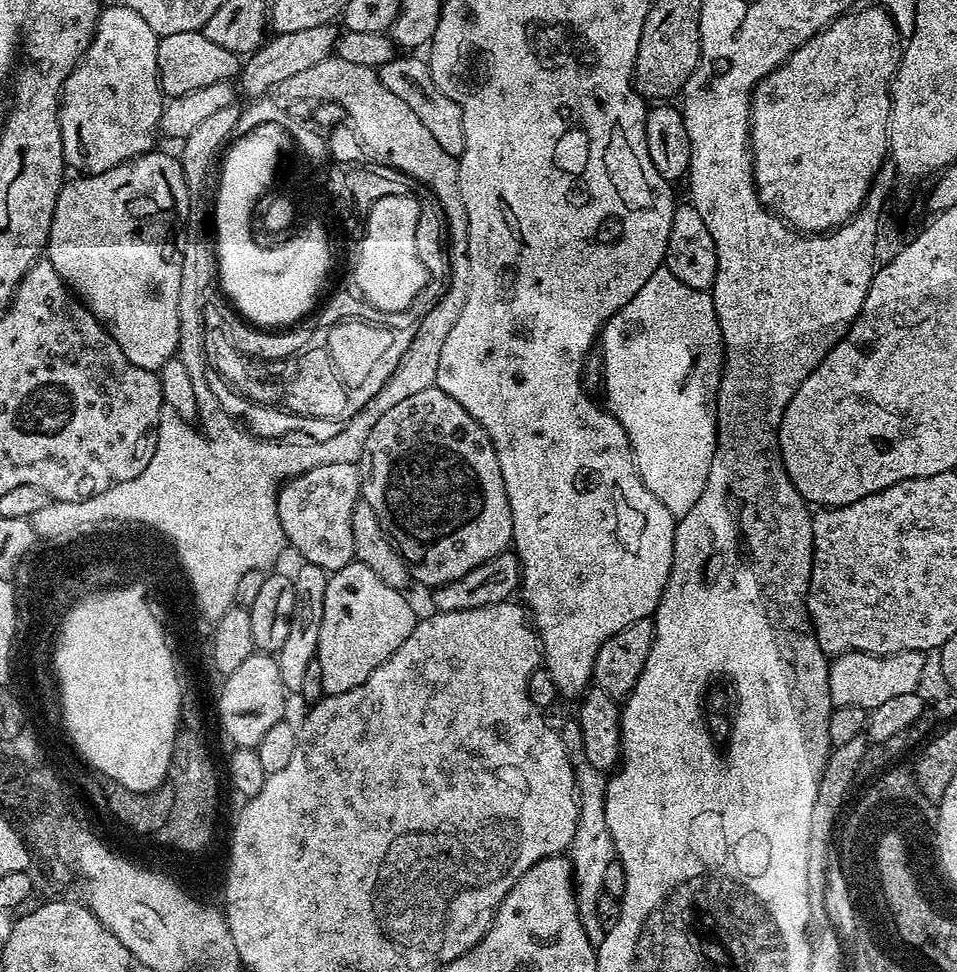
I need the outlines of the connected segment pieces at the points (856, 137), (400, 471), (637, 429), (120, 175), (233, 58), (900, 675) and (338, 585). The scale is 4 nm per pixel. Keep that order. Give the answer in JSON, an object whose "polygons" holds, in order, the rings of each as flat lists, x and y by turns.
{"polygons":[[[879,6,873,8,857,7,831,20,814,38,810,38,794,54,790,54,766,78,756,83,756,89,752,92,752,118,750,121,750,147,752,150,752,173,756,183,756,193,768,211,780,217,789,228,805,234,823,234,840,228,850,217,856,215,858,209,864,207,864,199,868,197,868,191,872,180,878,174,878,170,889,159,888,150,888,115,890,114,890,102,892,101,892,79,900,65,902,51,902,37,896,29,896,24,885,9]],[[435,386,427,388,414,394,411,398,398,402,398,406,390,406,390,410,386,410,386,414,382,414,382,418,378,418,378,422,374,422,374,426,366,438,366,446,362,450,358,465,361,478,361,497,367,504,374,506,374,514,378,514,381,526,384,527,386,534,392,539,392,543,396,545,396,549,399,550,406,562,409,577,415,583,417,580,418,583,425,584,425,589,440,588,444,584,454,582,458,578,462,578,462,574,482,566,490,558,509,551,512,543,512,511,510,502,506,498,502,466,498,466,498,454,482,425,474,418,470,418,470,414,466,410,462,410,462,406,458,406,458,402,454,402,454,398,450,398,450,394,446,394,440,388]],[[661,266,658,270,654,270,654,274,650,274,646,286,642,286,642,290,638,290,638,294,634,294,634,298,630,298,630,302,626,302,626,306,622,306,620,312,614,313,604,322,602,344,603,340,605,400,603,403,607,411,611,412,613,418,626,430,632,447,632,457,646,490,650,490,650,494,654,494,654,498,658,498,658,502,662,502,662,506,666,506,666,510,670,510,672,516,682,517,688,513,690,506,694,506,694,502,698,502,698,498,702,498,702,490,706,490,706,478,710,474,710,462,716,449,716,395,720,389,720,376,724,372,724,339,720,319,714,310,711,291,686,286,686,282,674,278,674,274,670,274,668,268]],[[153,150,122,162,102,174,77,175,60,187,46,259,65,284,98,318,98,322,118,342,122,354,146,370,156,372,180,347,178,298,182,286,182,225,188,215,186,174,179,159,168,152]],[[203,31,166,34,157,39,156,45,156,69,160,75,160,90,165,97,190,94,190,90,198,90,198,86,210,86,214,82,232,80,240,75,241,57,226,50,226,46,218,46,218,42,210,42,210,38,206,38]],[[843,652,828,666,830,698,837,708,858,706,871,710,882,706,890,698,916,691,922,675,925,653,899,652,893,656,871,656,869,652]],[[350,563,331,573,326,586,326,602,322,602,322,631,318,633,316,661,322,666,323,695,333,696,354,686,362,686,414,630,418,613,412,609,405,593,386,586,370,566]]]}

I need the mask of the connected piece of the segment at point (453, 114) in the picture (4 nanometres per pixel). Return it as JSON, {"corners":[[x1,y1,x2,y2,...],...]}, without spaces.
{"corners":[[402,54,383,64,378,69,382,86,386,86,386,90,390,90,390,94,398,94,398,98,402,98,402,102,406,102,406,106,410,106,410,110,414,110,414,114,418,114,419,120,425,124,426,130,430,130,430,135,437,140,438,146,442,146,442,150,446,150,446,154,458,158,464,153,466,146,462,110,458,106,458,102,446,98,446,94,442,94,442,90,438,90,427,63,423,59,415,60,412,56,415,55]]}

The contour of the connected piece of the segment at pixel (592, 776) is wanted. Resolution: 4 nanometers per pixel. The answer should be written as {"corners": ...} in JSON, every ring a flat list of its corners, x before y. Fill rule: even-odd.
{"corners":[[577,717,566,719,558,731,563,745,567,748,575,774,576,796,579,802,579,818,575,826,575,836,572,839,570,859,572,861,573,885,576,890,576,905,578,906,579,921,582,930,586,930,586,938,599,946,606,938,608,929,602,926,598,917,598,898,604,895,604,877,609,864,616,860,613,836,606,826,605,790,607,788,607,775,590,765,586,758,585,747,582,741,581,724]]}

